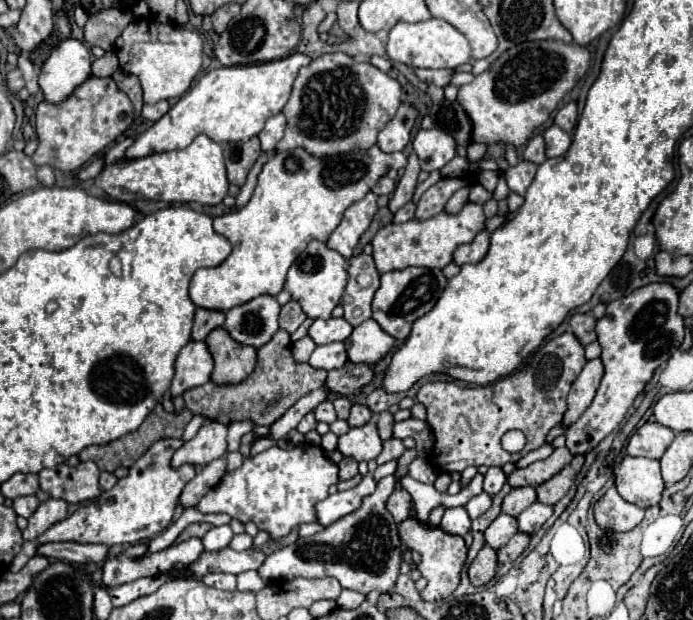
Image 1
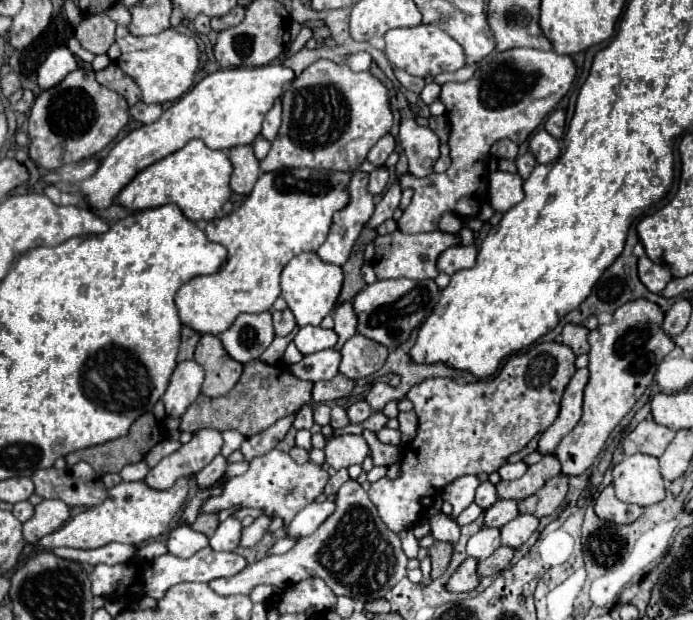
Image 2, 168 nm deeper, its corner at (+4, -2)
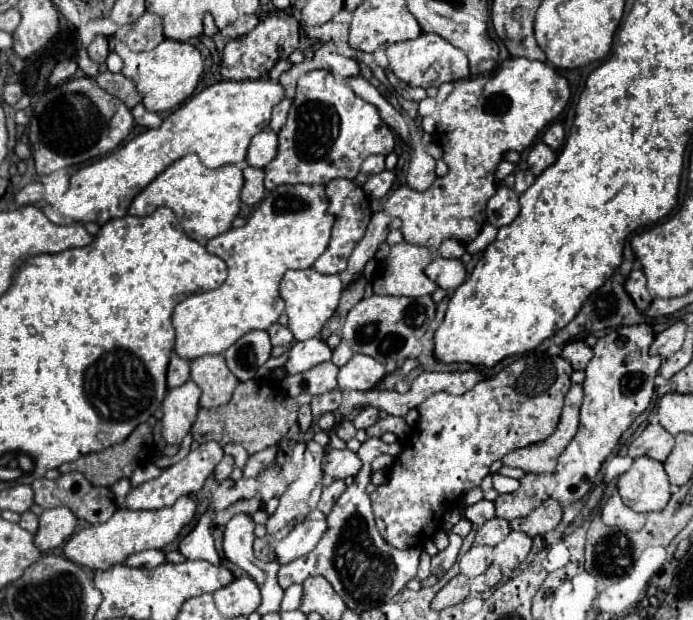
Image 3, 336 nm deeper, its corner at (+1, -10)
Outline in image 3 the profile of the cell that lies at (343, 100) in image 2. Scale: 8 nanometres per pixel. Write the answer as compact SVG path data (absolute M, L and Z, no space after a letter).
M313 70L299 78L289 118L279 132L277 156L265 168L265 186L273 190L283 182L329 184L335 178L355 180L367 156L387 156L393 148L395 134L381 120L377 106L353 94L329 70Z

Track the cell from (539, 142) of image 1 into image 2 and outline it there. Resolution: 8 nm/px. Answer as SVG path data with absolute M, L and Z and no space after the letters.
M526 152L526 154L516 158L516 166L518 166L518 174L526 180L530 176L530 172L534 170L534 166L536 166L536 158L530 152Z

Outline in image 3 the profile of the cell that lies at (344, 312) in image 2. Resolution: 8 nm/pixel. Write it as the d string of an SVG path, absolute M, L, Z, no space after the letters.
M341 340L339 346L333 350L333 362L335 362L337 366L343 366L351 356L353 356L353 350L351 350L349 342L345 342L345 340Z

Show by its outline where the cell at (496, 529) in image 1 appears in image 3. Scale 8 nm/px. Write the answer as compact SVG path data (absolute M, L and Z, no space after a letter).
M475 544L471 550L467 550L465 554L459 556L461 572L467 576L483 574L491 564L491 556L493 556L493 546L477 546Z

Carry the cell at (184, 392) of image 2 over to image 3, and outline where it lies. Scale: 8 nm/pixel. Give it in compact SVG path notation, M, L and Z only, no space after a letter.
M189 380L181 386L169 388L163 400L163 420L161 435L167 444L180 444L181 438L189 434L197 412L199 412L201 388Z

